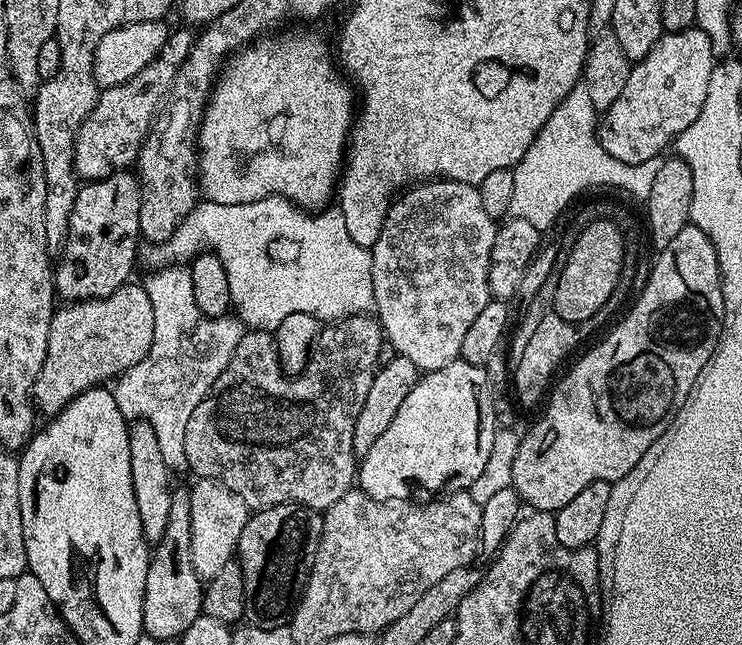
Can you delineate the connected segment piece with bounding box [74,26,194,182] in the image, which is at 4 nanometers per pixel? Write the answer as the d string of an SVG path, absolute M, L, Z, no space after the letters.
M180 26L177 32L175 29L169 35L164 49L150 62L150 66L146 66L146 70L142 70L130 82L122 82L118 86L101 91L94 110L84 119L76 135L74 166L81 181L101 180L135 165L140 148L152 129L156 113L160 111L168 91L172 89L180 64L186 62L192 49L194 36L187 31L191 32L184 26Z

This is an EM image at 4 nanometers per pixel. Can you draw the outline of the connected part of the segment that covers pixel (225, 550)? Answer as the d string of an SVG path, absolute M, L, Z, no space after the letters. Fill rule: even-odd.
M197 479L196 485L191 485L188 497L190 498L190 558L194 562L194 570L200 576L201 581L207 582L222 570L222 566L233 563L238 546L238 538L242 538L242 530L246 526L250 515L250 509L238 494L226 490L214 480Z

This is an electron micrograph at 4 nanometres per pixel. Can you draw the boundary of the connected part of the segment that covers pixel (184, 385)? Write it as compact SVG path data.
M164 266L152 272L148 280L143 281L146 294L150 294L150 306L154 306L154 342L150 346L150 354L142 358L130 370L126 370L114 384L114 395L118 402L118 410L124 415L125 421L135 422L146 420L154 426L154 434L158 434L158 450L162 452L162 462L173 473L185 471L186 462L186 426L190 422L190 414L202 398L214 386L214 382L226 370L234 350L238 350L238 342L242 342L245 327L235 315L207 316L198 310L194 302L194 286L192 274L184 266Z

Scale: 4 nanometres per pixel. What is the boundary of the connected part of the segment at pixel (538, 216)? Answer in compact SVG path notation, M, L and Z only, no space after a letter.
M577 86L566 94L566 98L550 114L546 126L534 138L530 150L516 163L512 176L512 204L516 207L517 217L530 220L535 228L547 229L548 220L556 220L564 212L564 207L575 198L579 192L584 192L588 187L600 188L605 184L608 188L621 188L629 192L634 199L640 202L647 201L650 186L654 186L654 178L658 178L660 160L647 160L641 164L627 164L618 162L618 158L610 155L600 144L598 135L598 109L590 102L590 94L582 86Z

